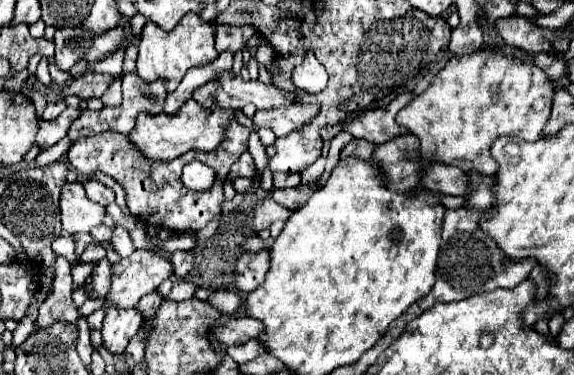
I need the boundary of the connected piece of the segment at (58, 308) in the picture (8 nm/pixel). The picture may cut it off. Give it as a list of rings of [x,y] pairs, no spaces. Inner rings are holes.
[[[58,257],[54,261],[54,291],[52,295],[40,305],[38,317],[34,321],[34,331],[52,327],[54,323],[76,323],[78,321],[78,311],[72,301],[72,275],[70,269],[72,265],[68,263],[66,257]]]

